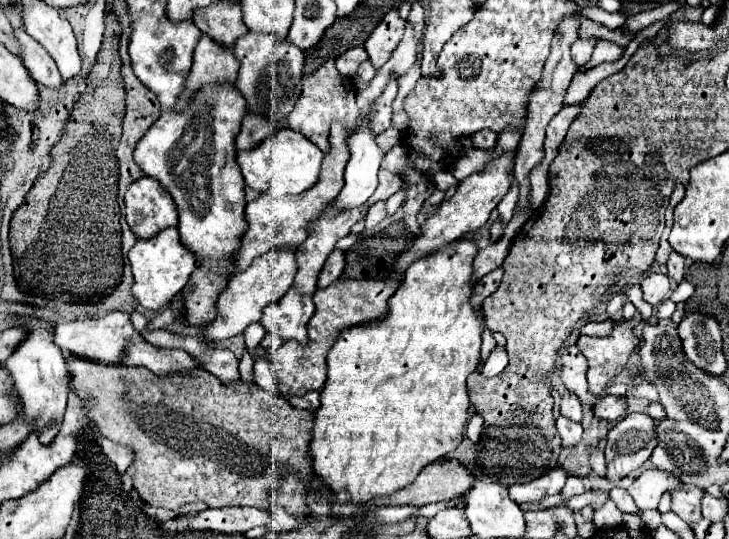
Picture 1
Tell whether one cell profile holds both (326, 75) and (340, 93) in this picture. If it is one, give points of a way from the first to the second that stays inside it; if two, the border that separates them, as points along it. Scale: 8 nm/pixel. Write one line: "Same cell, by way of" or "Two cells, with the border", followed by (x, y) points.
Same cell, by way of (329, 86)

